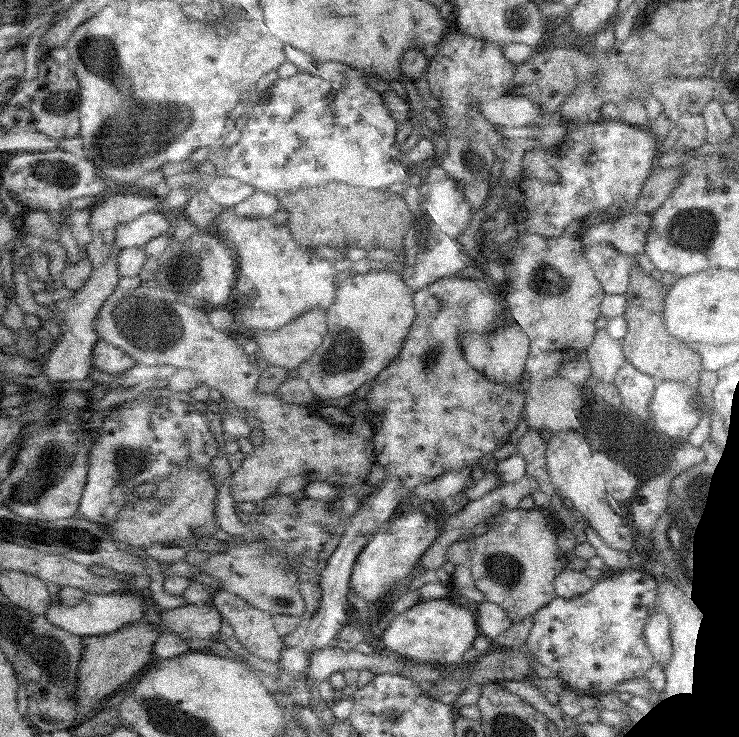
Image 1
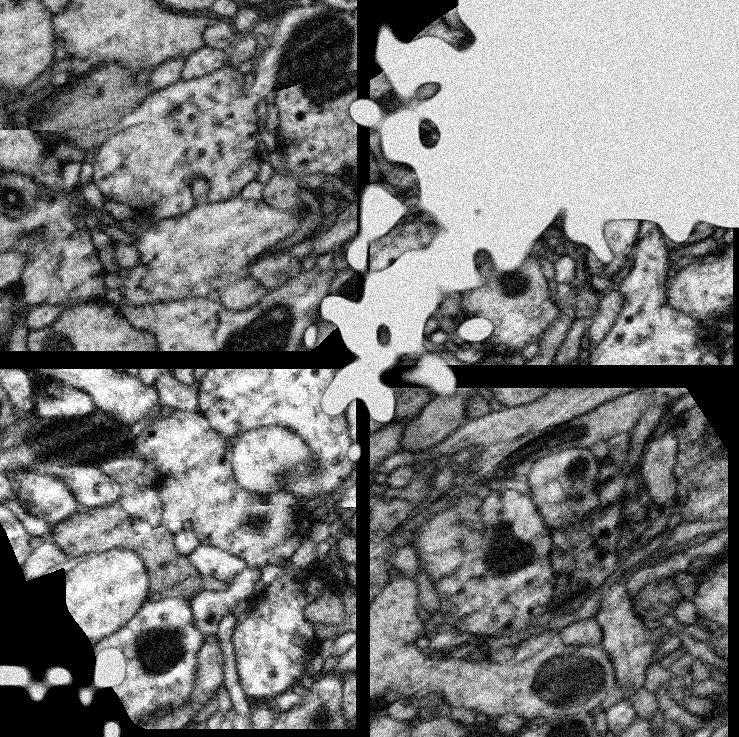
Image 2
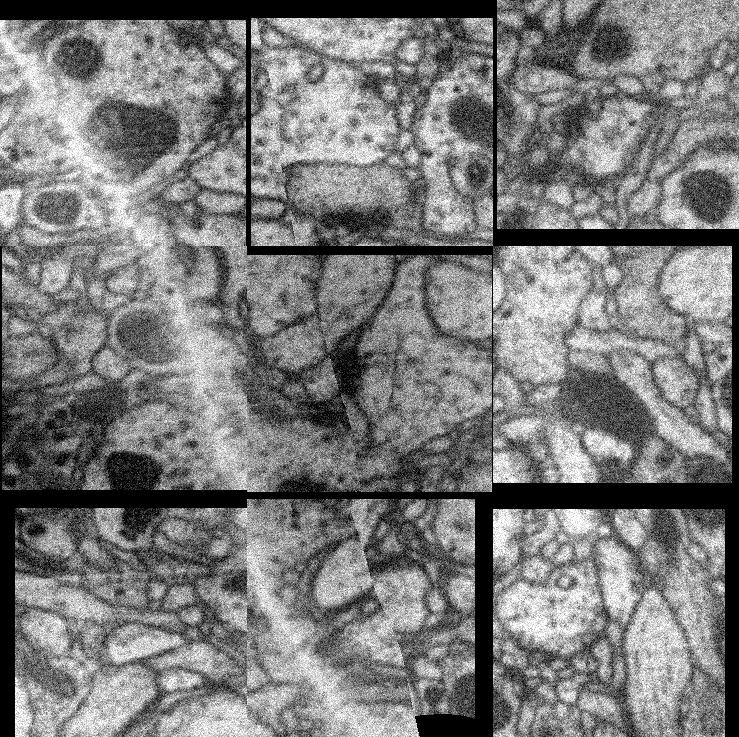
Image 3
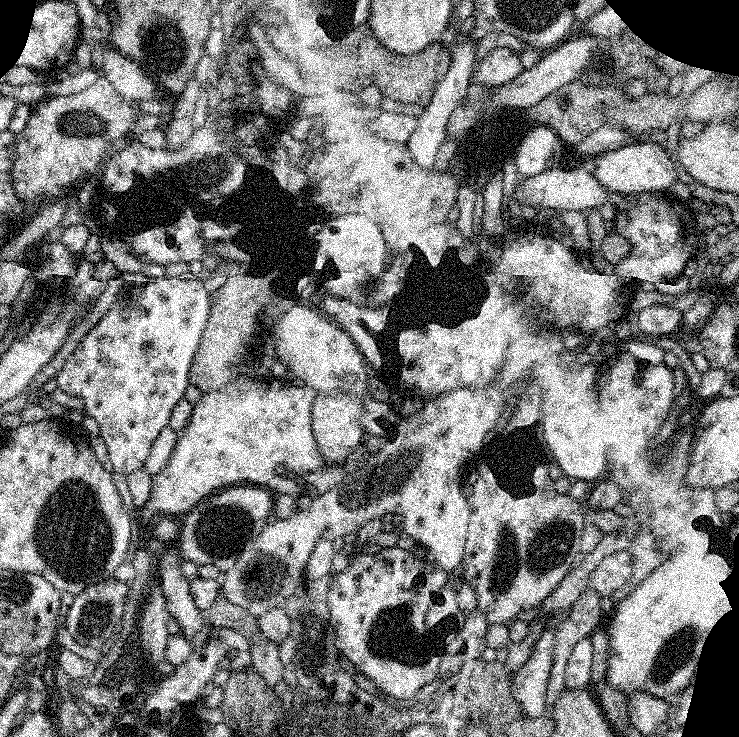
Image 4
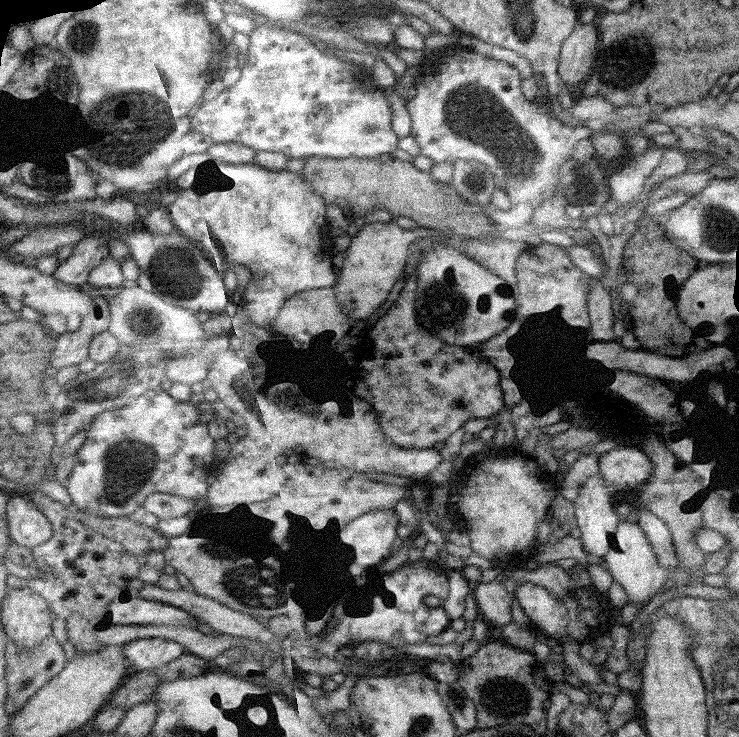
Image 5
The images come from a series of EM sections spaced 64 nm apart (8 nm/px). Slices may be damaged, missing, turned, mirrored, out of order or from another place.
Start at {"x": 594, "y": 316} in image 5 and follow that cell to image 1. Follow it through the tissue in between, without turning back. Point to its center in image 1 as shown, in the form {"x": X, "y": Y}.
{"x": 606, "y": 355}

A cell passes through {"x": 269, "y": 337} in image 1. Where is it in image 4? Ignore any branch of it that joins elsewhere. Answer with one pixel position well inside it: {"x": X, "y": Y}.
{"x": 337, "y": 427}

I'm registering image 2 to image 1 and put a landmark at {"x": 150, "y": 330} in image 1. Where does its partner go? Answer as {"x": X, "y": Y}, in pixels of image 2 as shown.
{"x": 563, "y": 675}

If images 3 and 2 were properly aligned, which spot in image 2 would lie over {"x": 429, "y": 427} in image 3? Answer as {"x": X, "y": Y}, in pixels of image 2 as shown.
{"x": 616, "y": 340}

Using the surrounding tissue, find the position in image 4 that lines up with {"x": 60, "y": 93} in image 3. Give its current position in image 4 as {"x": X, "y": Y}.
{"x": 8, "y": 571}

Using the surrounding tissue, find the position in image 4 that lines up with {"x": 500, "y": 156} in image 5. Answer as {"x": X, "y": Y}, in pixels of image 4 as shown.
{"x": 210, "y": 186}

